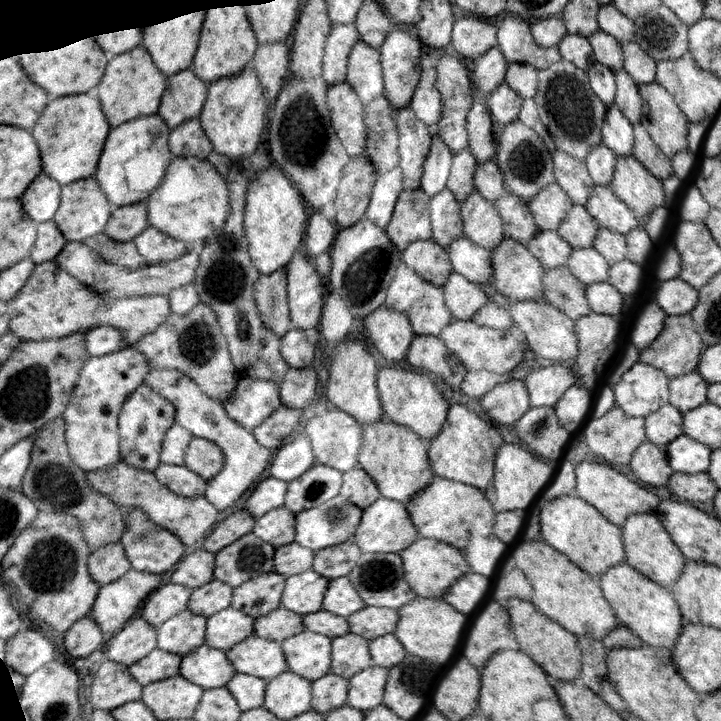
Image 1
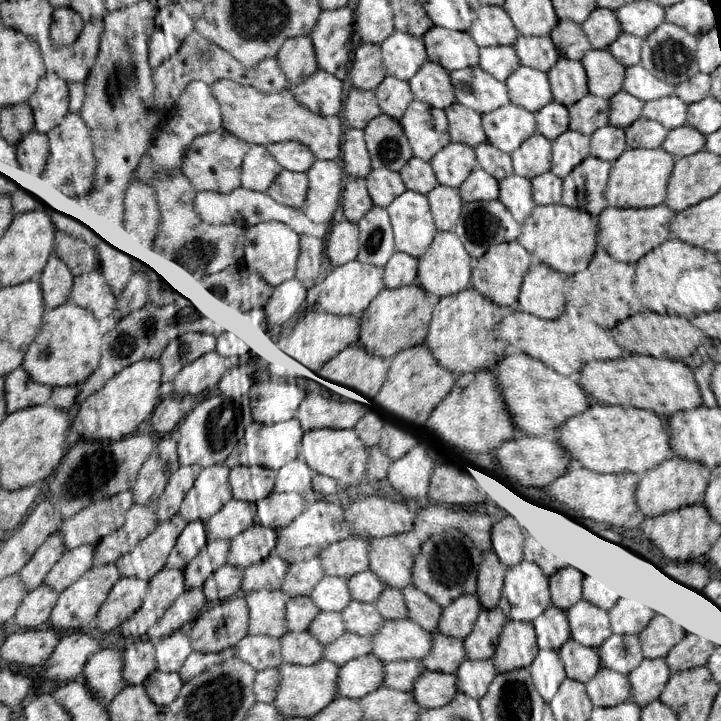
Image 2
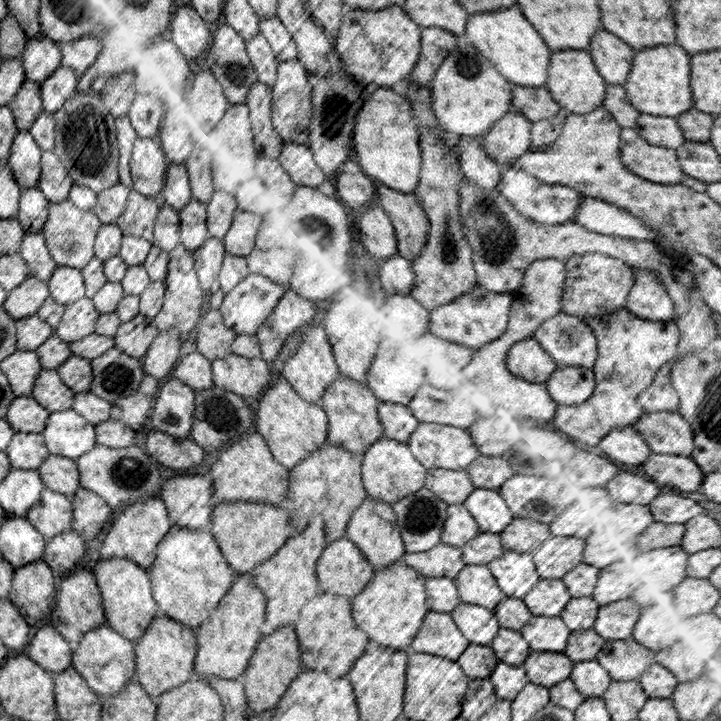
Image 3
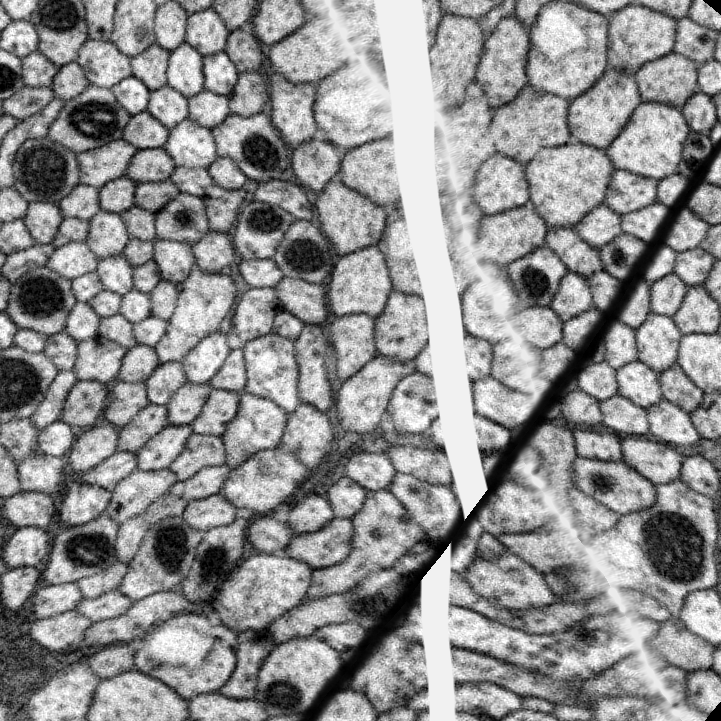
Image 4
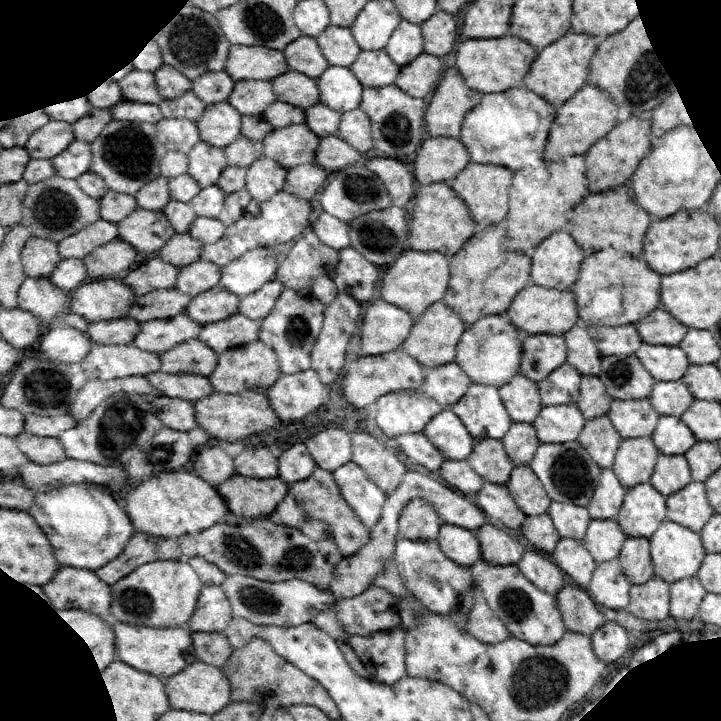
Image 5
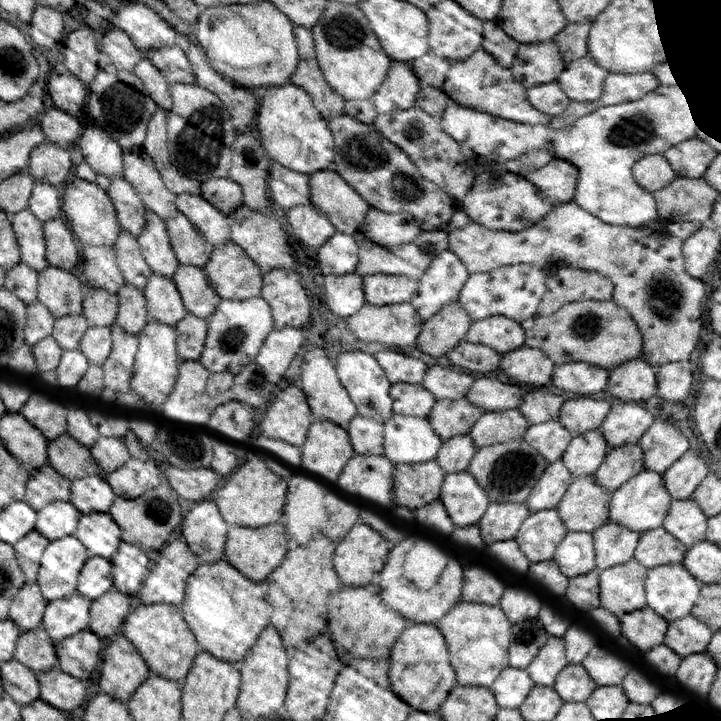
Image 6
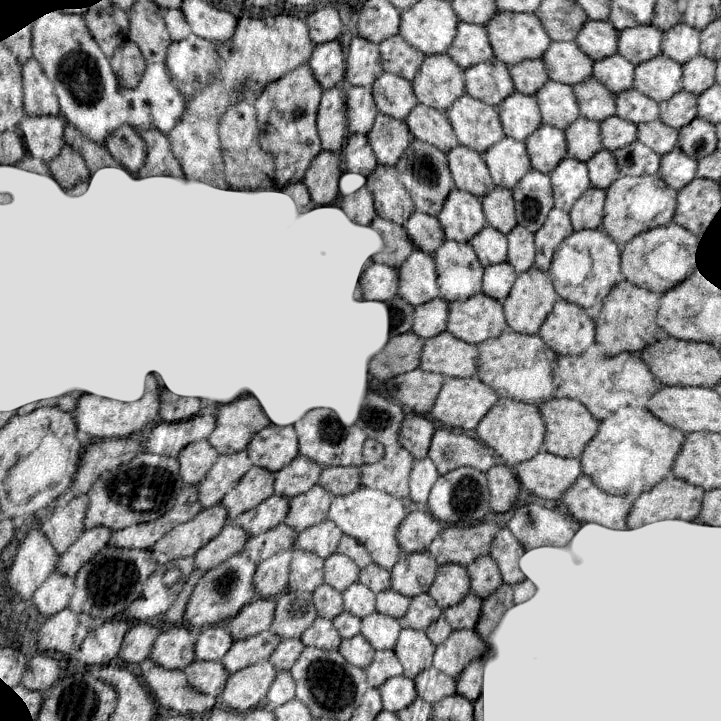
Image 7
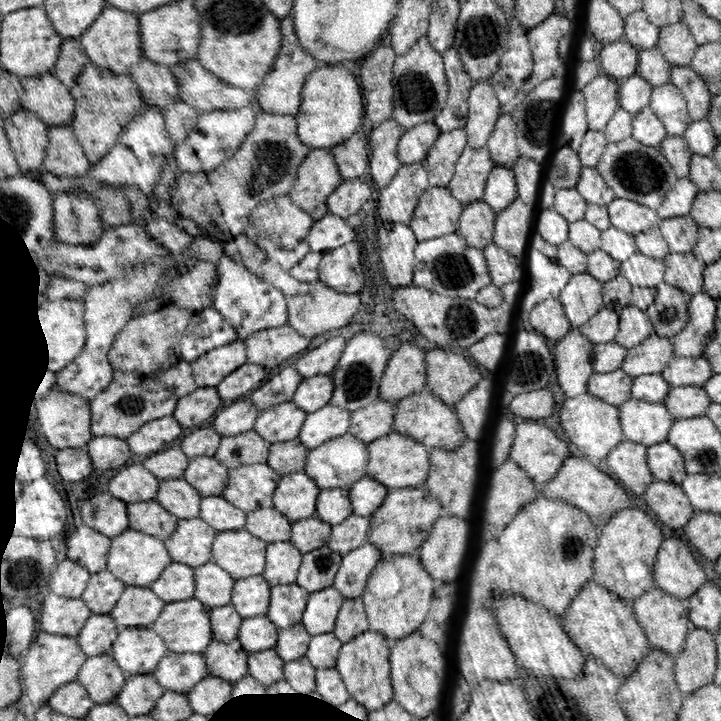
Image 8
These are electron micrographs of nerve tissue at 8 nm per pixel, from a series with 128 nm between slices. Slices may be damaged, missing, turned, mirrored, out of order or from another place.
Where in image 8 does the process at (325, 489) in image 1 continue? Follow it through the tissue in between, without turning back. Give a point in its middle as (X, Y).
(316, 393)

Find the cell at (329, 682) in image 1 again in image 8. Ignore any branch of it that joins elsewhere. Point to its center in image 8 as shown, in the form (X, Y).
(289, 605)

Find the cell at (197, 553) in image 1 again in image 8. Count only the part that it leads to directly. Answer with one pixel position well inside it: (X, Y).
(205, 443)

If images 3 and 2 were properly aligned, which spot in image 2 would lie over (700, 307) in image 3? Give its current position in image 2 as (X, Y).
(186, 59)

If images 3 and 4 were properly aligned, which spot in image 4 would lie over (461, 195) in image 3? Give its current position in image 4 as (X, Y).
(352, 599)

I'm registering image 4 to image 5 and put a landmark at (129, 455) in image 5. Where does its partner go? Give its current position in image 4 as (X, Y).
(197, 568)

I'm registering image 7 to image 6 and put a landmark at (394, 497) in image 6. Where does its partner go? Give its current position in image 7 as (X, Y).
(471, 290)

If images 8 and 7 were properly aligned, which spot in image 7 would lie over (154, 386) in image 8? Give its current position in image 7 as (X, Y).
(288, 143)

